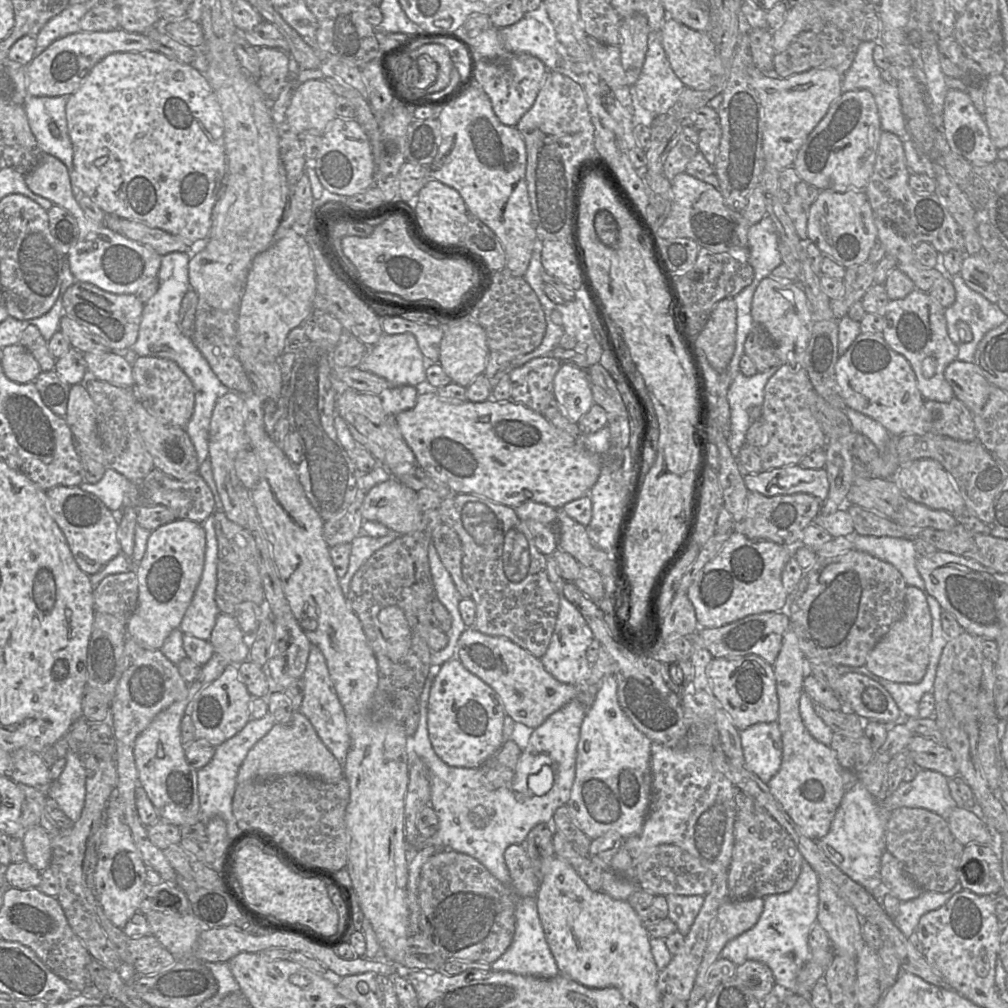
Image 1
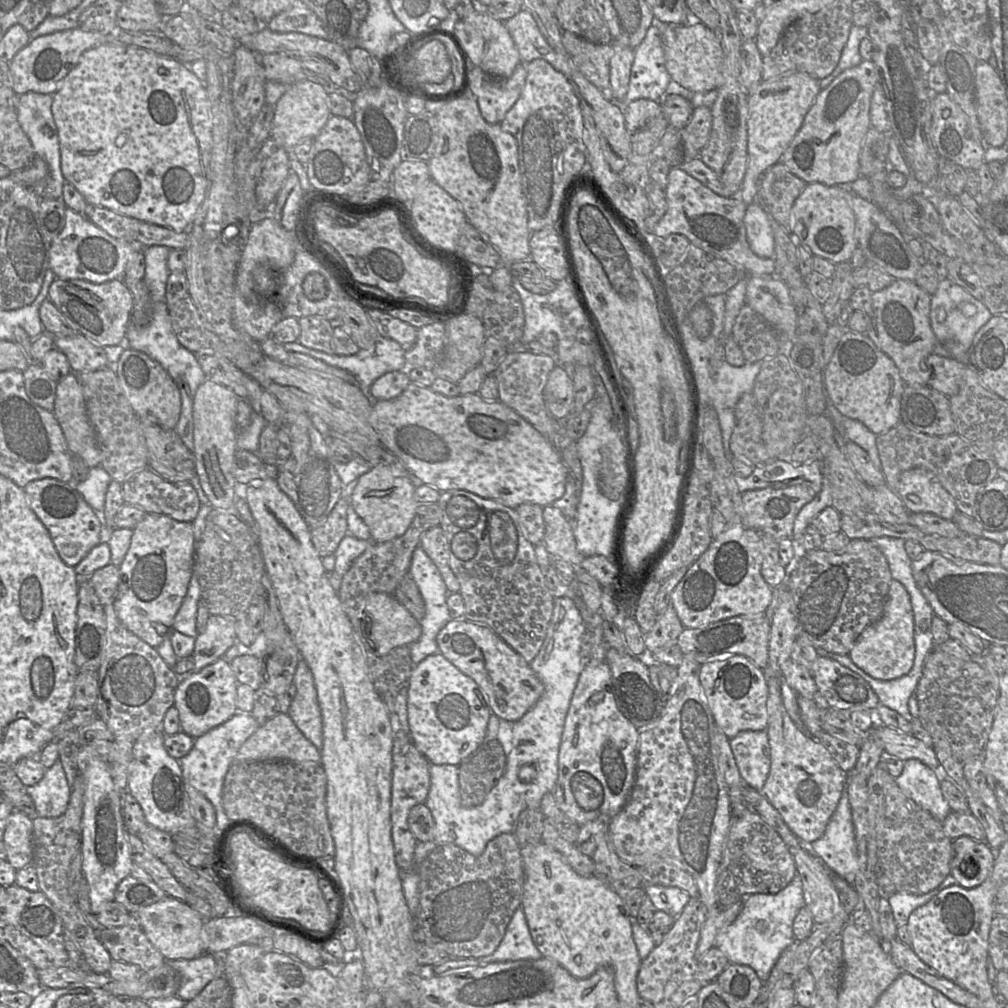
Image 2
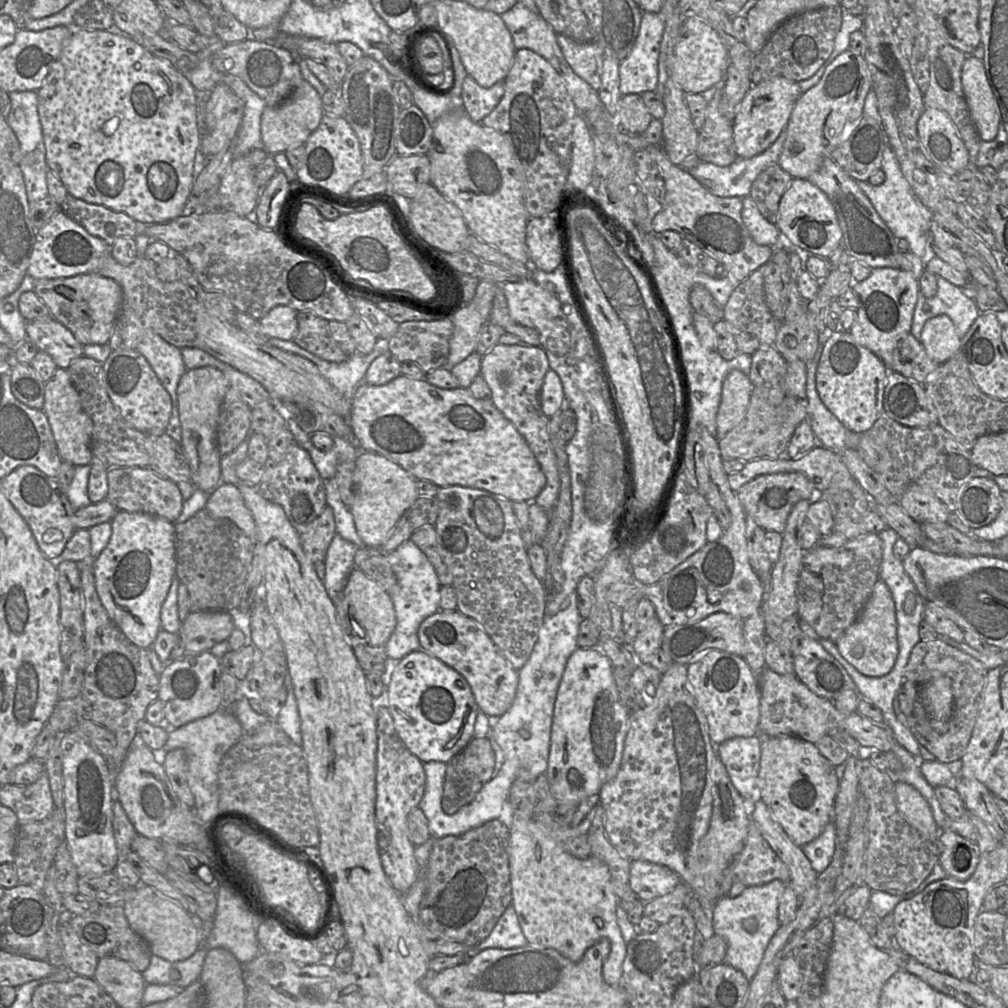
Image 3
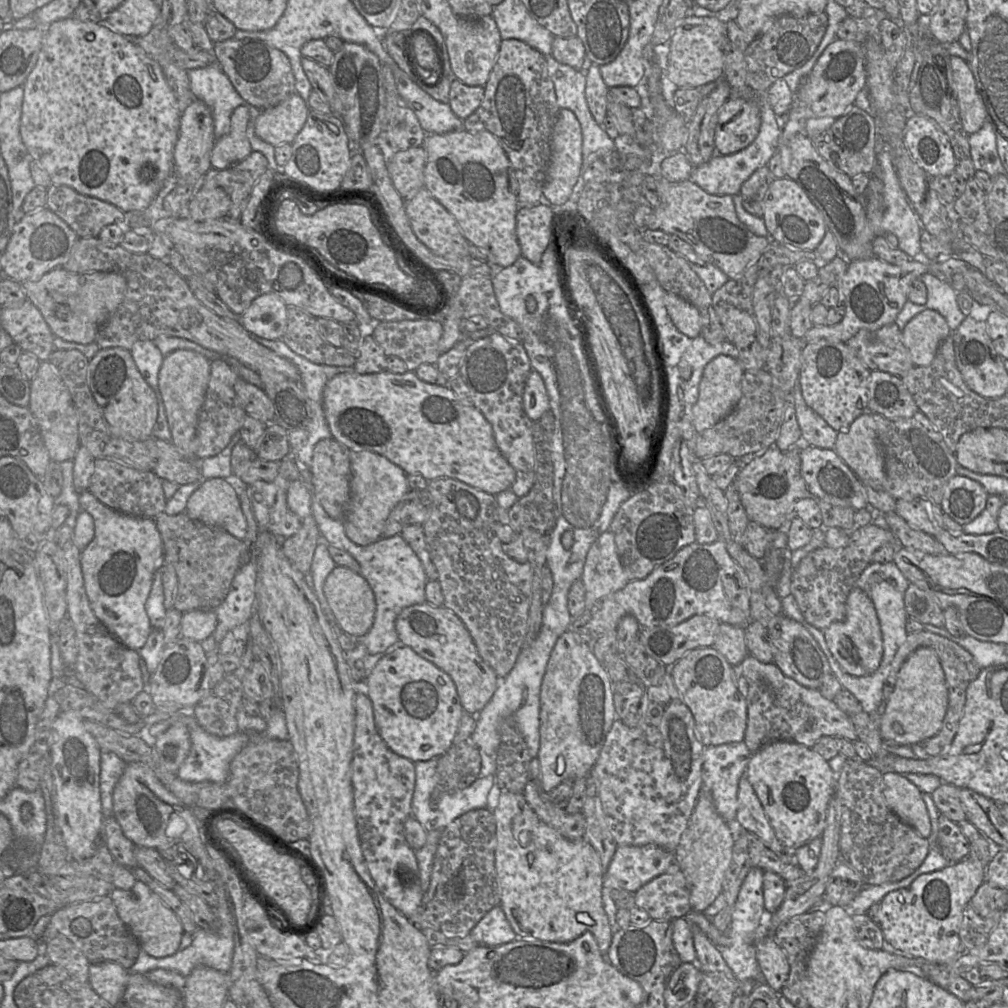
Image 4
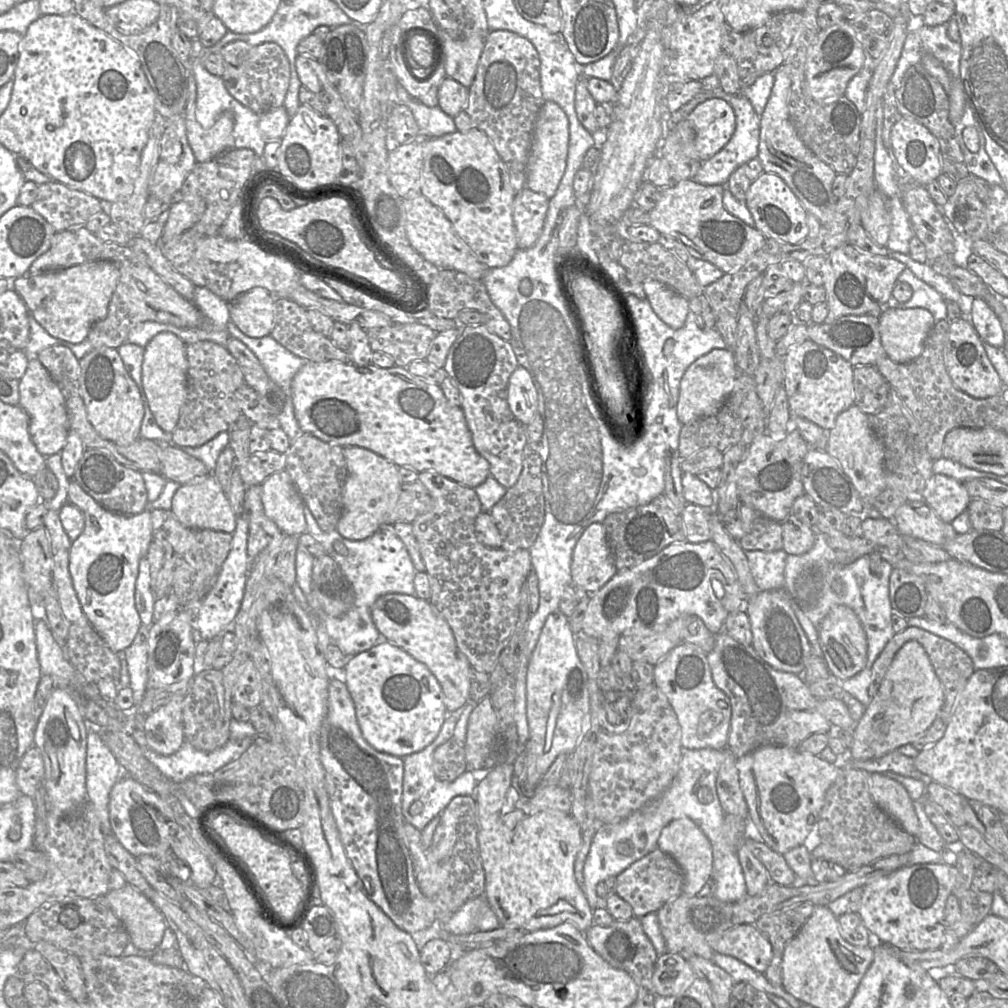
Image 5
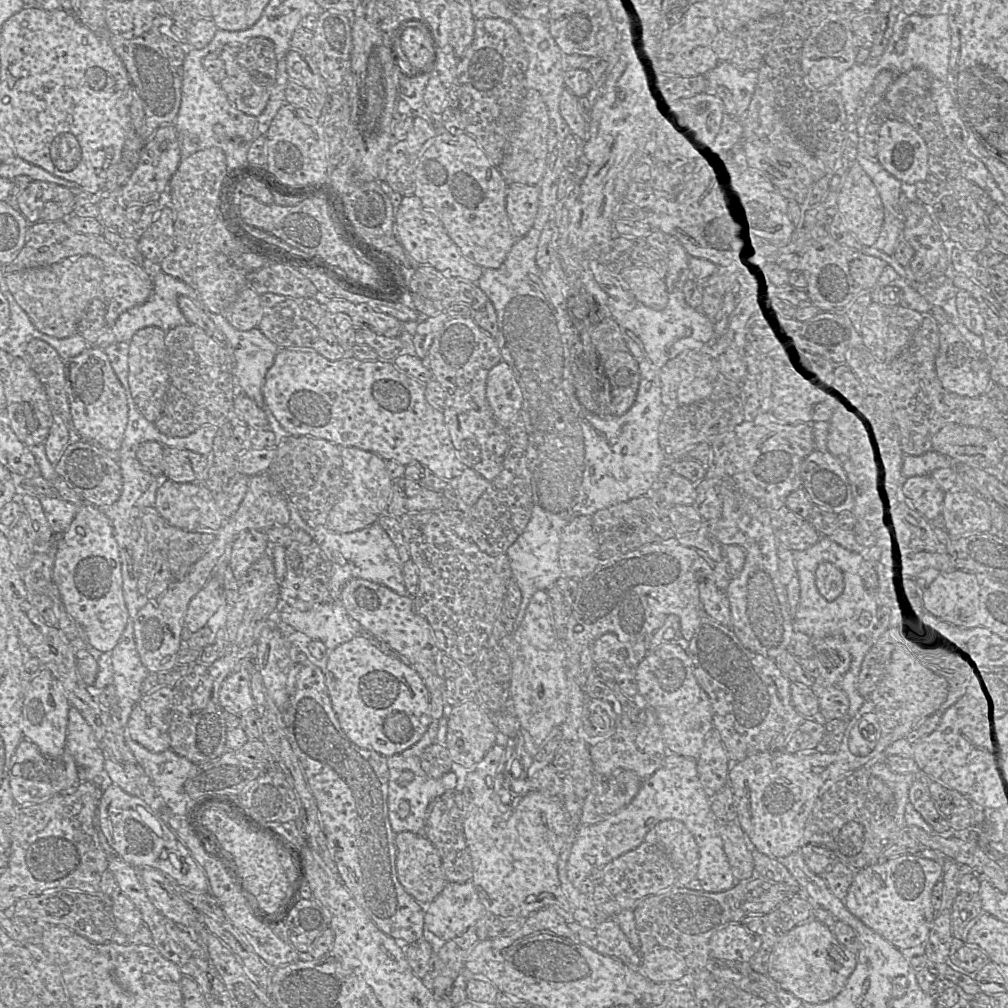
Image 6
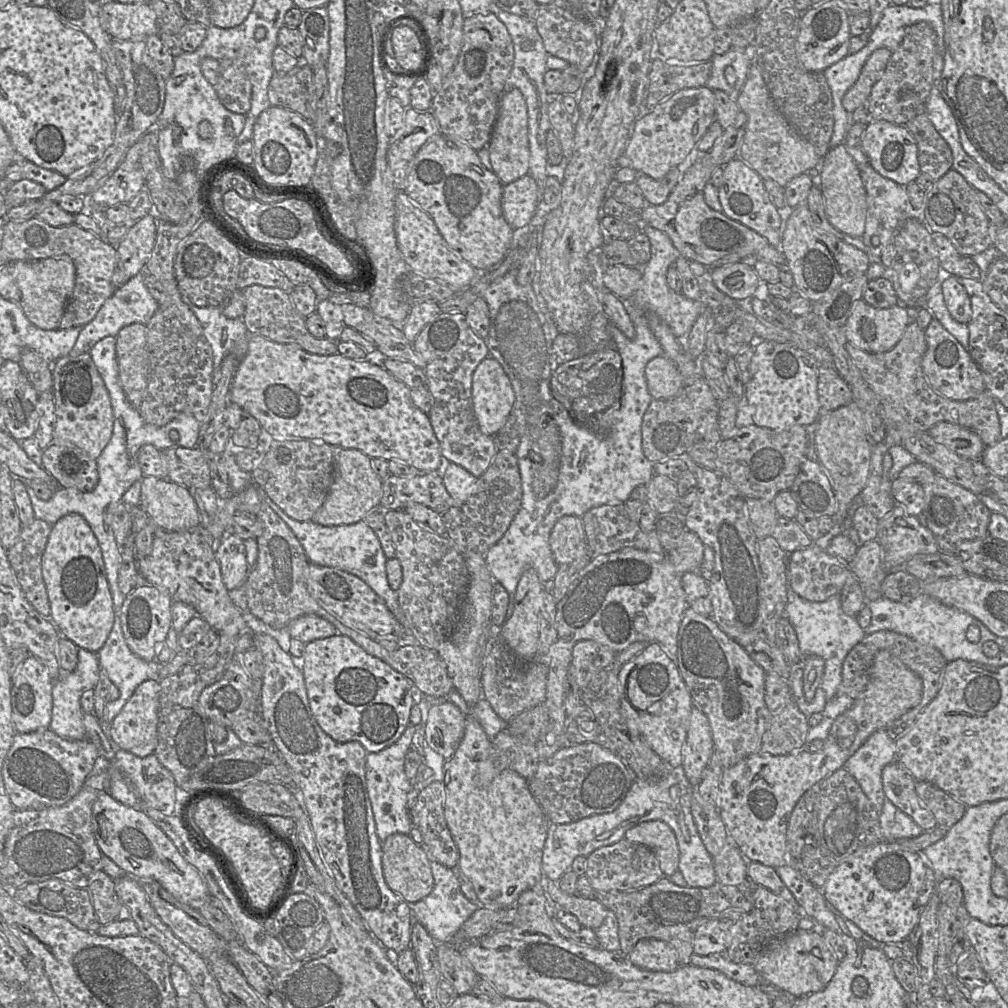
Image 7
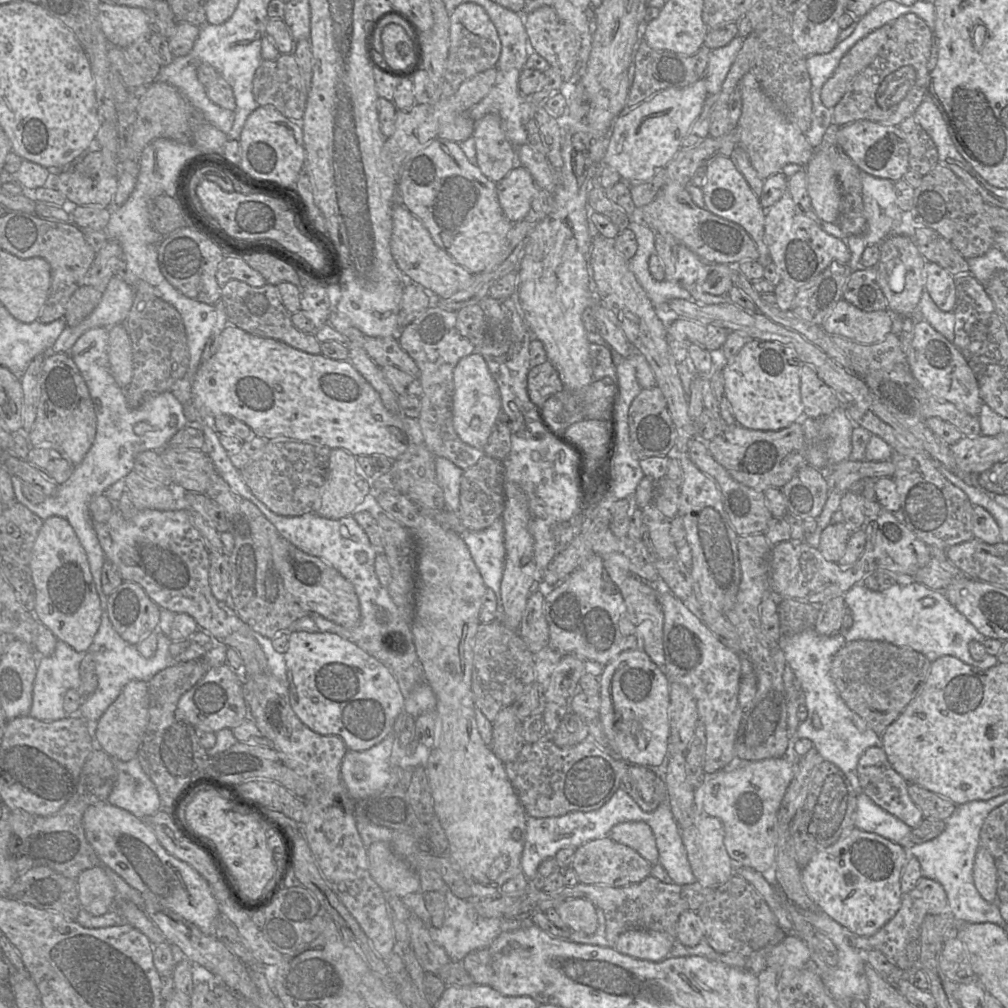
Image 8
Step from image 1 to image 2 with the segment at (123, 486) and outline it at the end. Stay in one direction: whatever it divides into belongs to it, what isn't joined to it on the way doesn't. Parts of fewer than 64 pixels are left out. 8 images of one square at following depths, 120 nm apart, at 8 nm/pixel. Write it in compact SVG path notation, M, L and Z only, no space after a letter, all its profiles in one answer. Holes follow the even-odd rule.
M101 467L90 468L86 478L76 485L76 490L96 513L102 513L105 496L112 478Z

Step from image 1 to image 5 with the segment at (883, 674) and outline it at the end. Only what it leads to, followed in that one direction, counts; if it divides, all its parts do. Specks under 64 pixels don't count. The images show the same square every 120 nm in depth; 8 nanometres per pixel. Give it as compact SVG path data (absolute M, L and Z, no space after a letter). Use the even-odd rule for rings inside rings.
M834 606L818 627L823 659L830 674L846 680L862 671L867 662L867 637L856 613L848 606Z

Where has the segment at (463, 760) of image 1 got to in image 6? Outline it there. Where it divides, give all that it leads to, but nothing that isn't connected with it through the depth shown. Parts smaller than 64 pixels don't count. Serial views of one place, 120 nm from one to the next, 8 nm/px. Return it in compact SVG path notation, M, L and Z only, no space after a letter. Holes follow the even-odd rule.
M358 635L350 641L337 646L335 649L329 651L325 666L326 686L330 696L332 708L337 716L340 726L346 736L357 746L369 750L376 751L382 756L390 757L399 754L404 750L415 745L427 731L429 725L433 722L430 715L430 696L429 692L415 669L409 664L405 663L400 657L389 656L383 653L373 642L372 638L369 640L361 635Z

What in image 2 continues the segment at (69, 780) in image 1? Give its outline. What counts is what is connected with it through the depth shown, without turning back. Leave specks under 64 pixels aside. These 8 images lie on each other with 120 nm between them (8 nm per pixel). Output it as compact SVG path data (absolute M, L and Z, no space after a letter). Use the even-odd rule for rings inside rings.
M57 761L45 770L43 778L27 787L34 803L34 815L41 818L55 818L62 815L68 806L71 786L68 784L62 764Z

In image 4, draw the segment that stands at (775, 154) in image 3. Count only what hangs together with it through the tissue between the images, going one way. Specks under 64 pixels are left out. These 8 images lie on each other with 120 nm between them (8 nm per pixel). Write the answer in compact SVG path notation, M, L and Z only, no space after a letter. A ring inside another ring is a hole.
M751 88L733 89L731 98L754 99L759 103L761 114L761 126L756 139L746 148L728 155L715 154L708 162L696 167L690 180L712 195L737 195L742 184L755 172L755 170L767 166L769 160L778 151L781 144L782 120L776 115L767 101L760 101L761 94L757 94Z

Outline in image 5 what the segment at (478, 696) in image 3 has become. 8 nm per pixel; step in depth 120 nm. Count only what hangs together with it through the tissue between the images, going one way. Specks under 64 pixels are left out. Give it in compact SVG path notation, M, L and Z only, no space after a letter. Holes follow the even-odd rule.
M388 593L380 596L371 607L371 617L377 630L388 642L403 649L427 666L439 682L447 713L464 706L468 700L472 666L459 650L446 620L429 601L416 596Z

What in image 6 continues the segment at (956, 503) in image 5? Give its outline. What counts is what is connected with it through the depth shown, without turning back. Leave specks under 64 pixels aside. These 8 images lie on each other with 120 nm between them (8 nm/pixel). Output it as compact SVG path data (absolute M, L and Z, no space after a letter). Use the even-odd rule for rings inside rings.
M914 476L904 483L907 502L929 521L942 513L945 491L930 476Z

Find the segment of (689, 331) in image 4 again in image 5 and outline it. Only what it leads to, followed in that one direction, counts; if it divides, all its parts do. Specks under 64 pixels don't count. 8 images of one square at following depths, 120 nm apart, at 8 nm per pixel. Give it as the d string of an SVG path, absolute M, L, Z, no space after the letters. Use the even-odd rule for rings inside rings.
M645 280L642 286L659 319L672 329L682 328L689 313L689 300L655 280Z

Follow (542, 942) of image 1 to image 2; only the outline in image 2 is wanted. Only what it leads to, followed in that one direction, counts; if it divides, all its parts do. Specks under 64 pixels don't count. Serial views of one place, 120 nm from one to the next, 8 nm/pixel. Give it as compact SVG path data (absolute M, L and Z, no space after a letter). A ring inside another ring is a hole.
M519 907L514 912L500 945L481 961L484 966L492 962L538 960L542 957L532 940L524 911Z

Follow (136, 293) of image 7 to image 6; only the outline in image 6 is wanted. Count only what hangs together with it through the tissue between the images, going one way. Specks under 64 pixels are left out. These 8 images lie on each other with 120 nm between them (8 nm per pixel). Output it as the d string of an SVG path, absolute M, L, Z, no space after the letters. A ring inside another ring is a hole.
M146 260L140 266L151 275L153 280L153 292L150 298L145 303L121 314L115 324L100 336L93 346L104 349L114 343L129 343L138 330L146 327L159 327L164 331L168 331L179 325L189 324L179 308L178 298L179 296L187 296L192 300L199 300L195 287L164 273L161 271L159 263Z

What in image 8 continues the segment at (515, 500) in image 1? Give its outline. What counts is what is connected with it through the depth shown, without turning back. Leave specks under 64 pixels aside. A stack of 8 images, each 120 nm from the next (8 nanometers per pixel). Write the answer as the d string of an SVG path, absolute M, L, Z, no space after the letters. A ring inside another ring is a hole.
M227 325L217 337L212 337L207 342L202 353L202 362L192 380L192 395L193 402L196 404L200 402L200 407L203 406L211 415L225 414L235 417L251 428L256 436L268 441L279 437L286 437L303 443L328 447L330 449L343 449L356 457L370 457L374 454L381 454L391 460L395 460L401 456L409 446L409 439L402 425L402 417L405 416L389 412L384 407L379 394L357 372L349 361L332 360L321 354L308 354L280 341L255 336L234 325Z

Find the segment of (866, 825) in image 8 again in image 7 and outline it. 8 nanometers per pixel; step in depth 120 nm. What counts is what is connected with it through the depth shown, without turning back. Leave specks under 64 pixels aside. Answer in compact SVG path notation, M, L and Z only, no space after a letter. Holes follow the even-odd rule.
M887 799L879 813L879 821L882 835L887 842L917 837L924 832L912 818Z

